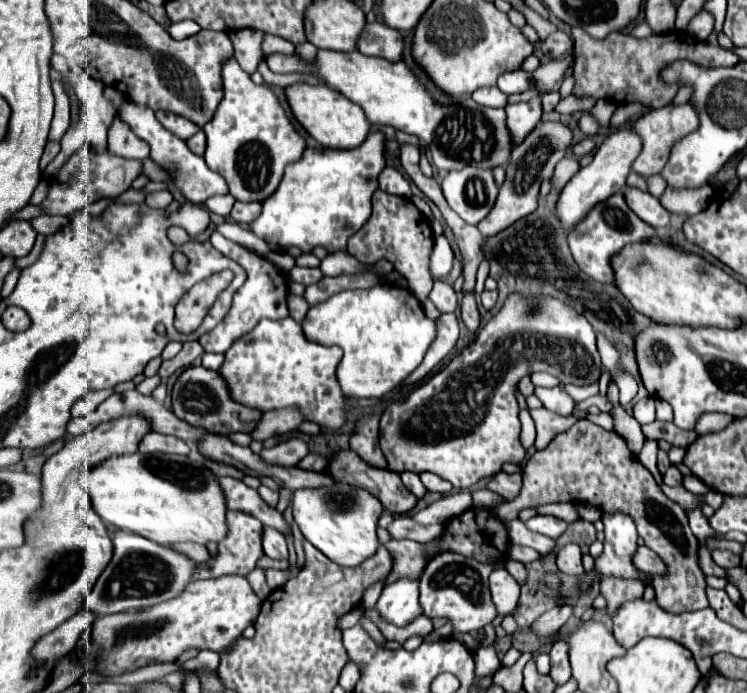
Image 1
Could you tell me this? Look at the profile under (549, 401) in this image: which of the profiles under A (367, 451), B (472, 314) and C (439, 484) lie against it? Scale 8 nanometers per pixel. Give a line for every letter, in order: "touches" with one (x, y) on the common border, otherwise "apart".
A: apart
B: apart
C: apart

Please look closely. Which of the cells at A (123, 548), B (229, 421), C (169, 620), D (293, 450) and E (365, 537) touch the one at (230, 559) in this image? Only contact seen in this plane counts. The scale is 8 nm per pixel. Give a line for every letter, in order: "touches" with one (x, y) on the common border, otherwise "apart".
A: touches (194, 572)
B: apart
C: touches (220, 576)
D: apart
E: apart

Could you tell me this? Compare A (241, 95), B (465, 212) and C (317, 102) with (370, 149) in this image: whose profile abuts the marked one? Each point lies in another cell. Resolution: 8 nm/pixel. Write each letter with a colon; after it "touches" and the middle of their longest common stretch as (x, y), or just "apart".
A: touches (283, 173)
B: apart
C: touches (348, 148)

